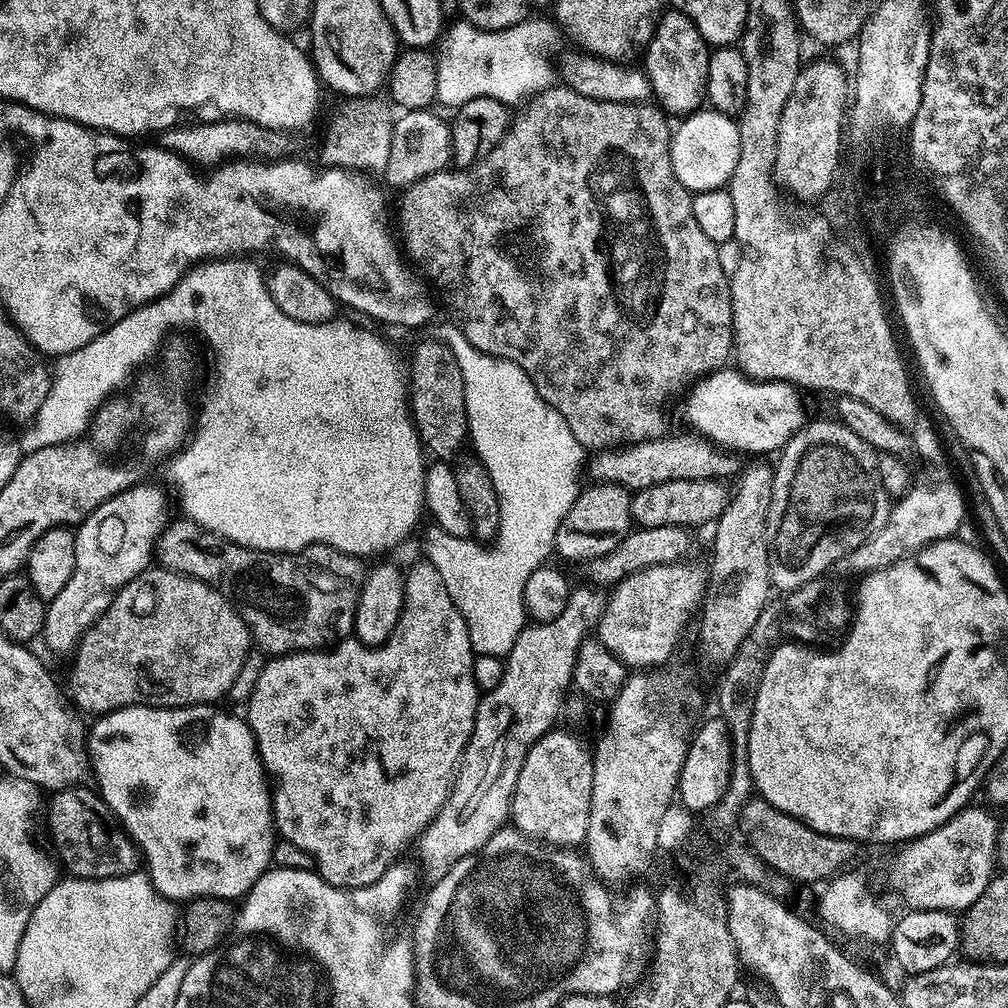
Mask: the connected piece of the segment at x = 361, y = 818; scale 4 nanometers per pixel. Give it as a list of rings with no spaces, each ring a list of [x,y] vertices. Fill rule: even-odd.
[[[419,562],[404,572],[404,608],[400,611],[398,622],[387,640],[382,644],[369,646],[361,640],[345,638],[327,650],[310,652],[290,652],[286,656],[273,656],[260,669],[258,680],[246,701],[248,716],[246,723],[256,739],[256,748],[260,751],[260,763],[270,777],[272,795],[272,823],[279,839],[294,842],[298,850],[304,850],[312,856],[315,871],[327,884],[336,888],[368,888],[391,864],[397,863],[408,847],[415,845],[428,824],[440,812],[440,807],[448,801],[452,790],[454,773],[464,754],[464,747],[472,736],[476,721],[478,689],[474,682],[472,662],[474,653],[470,634],[458,606],[442,582],[442,574],[434,570],[427,562]]]

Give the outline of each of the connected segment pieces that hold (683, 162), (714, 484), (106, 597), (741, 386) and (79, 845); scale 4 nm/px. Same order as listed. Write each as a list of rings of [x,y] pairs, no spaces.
[[[697,110],[681,119],[680,125],[675,125],[672,134],[672,145],[670,146],[670,162],[674,166],[674,174],[678,178],[678,182],[682,182],[682,186],[686,186],[689,192],[695,194],[698,192],[712,192],[715,188],[724,188],[727,185],[729,178],[734,174],[734,166],[738,166],[738,150],[740,149],[740,125],[731,116],[725,116],[723,112],[715,110]]]
[[[719,479],[666,481],[637,491],[631,497],[631,519],[641,528],[676,526],[696,530],[699,524],[711,525],[720,519],[728,505],[729,489],[722,486]]]
[[[139,482],[102,502],[79,525],[74,574],[62,586],[58,598],[47,601],[44,610],[42,641],[50,651],[71,653],[84,633],[108,609],[116,593],[153,563],[155,541],[169,523],[170,515],[163,494],[146,485]]]
[[[717,370],[691,385],[692,393],[688,396],[689,422],[704,440],[721,449],[733,453],[779,453],[788,439],[806,423],[804,408],[800,405],[801,393],[791,384],[761,382],[745,376],[739,370],[728,371]]]
[[[84,787],[62,788],[51,793],[52,801],[48,804],[48,840],[52,843],[57,858],[64,863],[64,868],[68,871],[65,873],[78,880],[129,876],[138,868],[136,845],[114,819],[99,795],[91,787]]]

